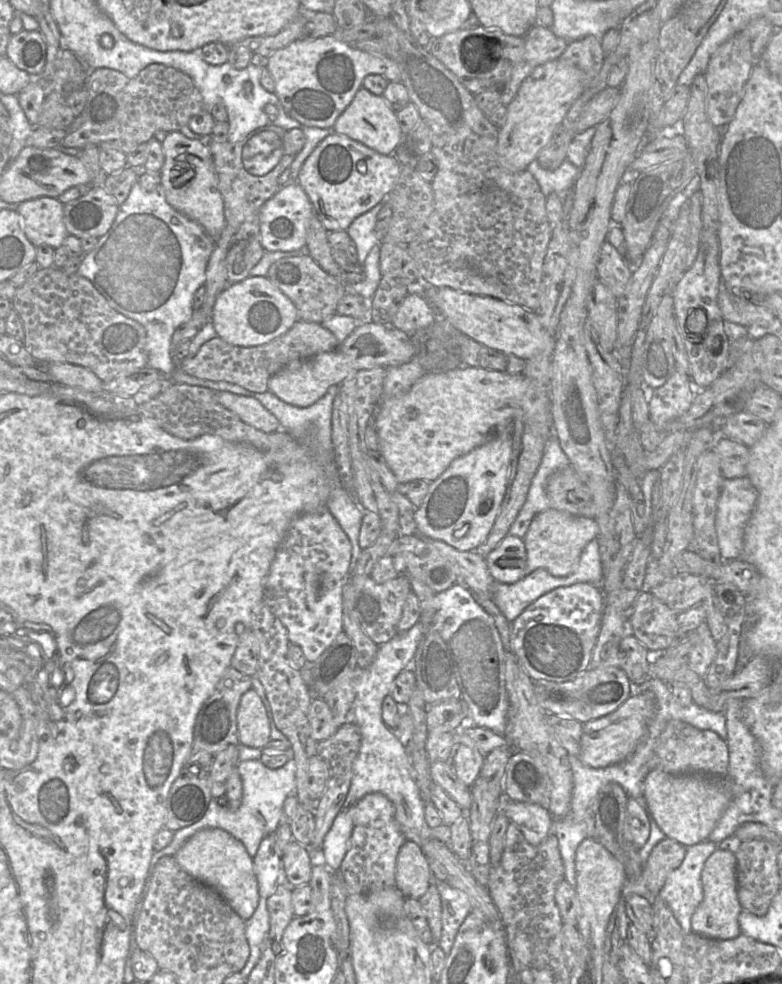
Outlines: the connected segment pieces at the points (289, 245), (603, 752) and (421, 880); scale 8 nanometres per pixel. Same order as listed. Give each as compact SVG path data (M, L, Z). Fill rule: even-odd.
M298 184L284 185L263 205L259 213L260 241L263 249L270 252L295 252L306 249L313 212L308 196Z
M650 692L631 695L615 711L583 723L579 759L593 768L604 768L626 760L645 736L655 715L655 697Z
M406 840L397 855L395 884L404 897L418 900L432 884L432 871L422 849Z

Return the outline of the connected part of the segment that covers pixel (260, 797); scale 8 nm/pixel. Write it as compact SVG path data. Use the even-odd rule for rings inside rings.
M290 759L284 766L277 769L266 767L260 760L240 761L236 766L236 770L240 774L243 785L239 808L236 811L230 811L221 799L212 799L206 813L199 821L174 832L173 839L168 846L153 852L147 874L147 882L152 876L160 858L163 856L175 856L182 845L201 830L211 828L225 830L241 841L249 855L254 857L261 841L273 833L279 825L286 822L283 804L289 795L294 795L296 792L296 765L294 761Z

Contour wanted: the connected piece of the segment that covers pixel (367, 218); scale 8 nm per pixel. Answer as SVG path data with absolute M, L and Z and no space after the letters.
M381 202L371 210L358 216L346 230L347 234L355 243L358 263L360 265L363 264L371 249L381 242L375 232L375 223L377 214L383 204L384 202Z

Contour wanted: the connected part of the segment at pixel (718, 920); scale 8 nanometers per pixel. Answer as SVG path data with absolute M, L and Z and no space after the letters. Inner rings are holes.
M717 848L706 860L701 880L703 900L691 919L692 932L709 939L729 940L742 934L738 917L742 910L737 893L737 861L733 853Z

